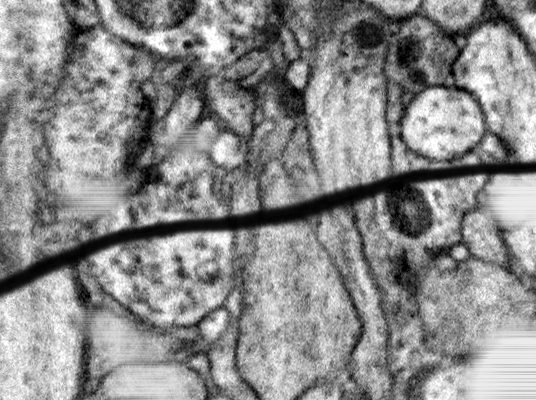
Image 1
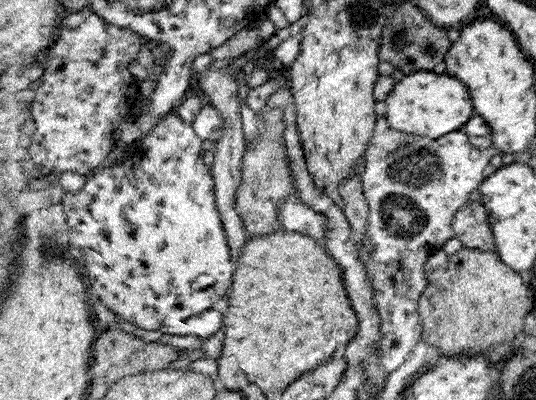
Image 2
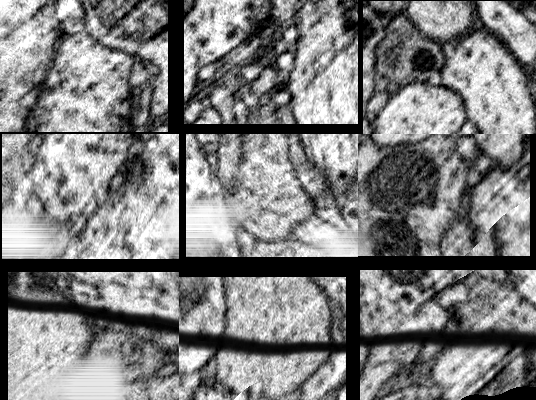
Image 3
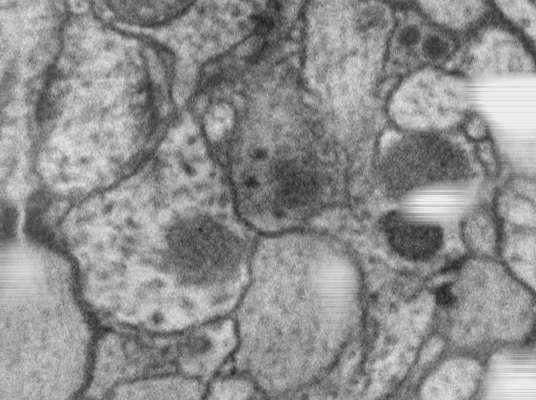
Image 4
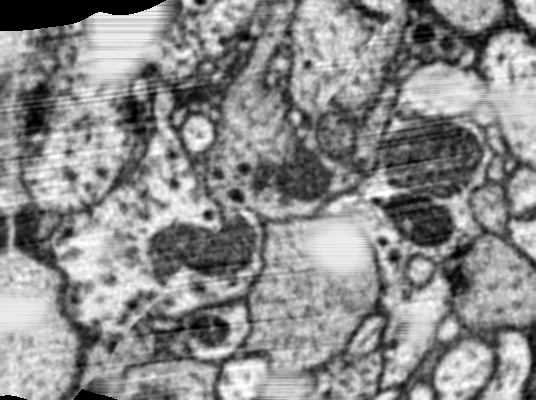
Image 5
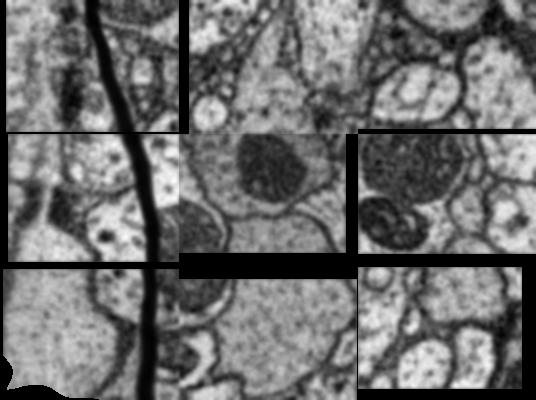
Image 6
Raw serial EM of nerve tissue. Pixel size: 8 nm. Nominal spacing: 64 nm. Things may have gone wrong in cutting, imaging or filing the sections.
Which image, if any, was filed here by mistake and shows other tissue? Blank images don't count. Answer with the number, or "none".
none

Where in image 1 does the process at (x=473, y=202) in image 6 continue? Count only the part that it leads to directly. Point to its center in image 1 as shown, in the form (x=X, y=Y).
(x=483, y=238)

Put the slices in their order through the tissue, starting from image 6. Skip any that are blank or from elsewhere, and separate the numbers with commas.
6, 5, 4, 3, 2, 1

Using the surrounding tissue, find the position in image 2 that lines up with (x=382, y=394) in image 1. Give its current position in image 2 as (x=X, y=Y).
(x=376, y=391)

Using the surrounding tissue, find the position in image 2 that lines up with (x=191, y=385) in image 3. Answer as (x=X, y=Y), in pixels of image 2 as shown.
(x=214, y=377)

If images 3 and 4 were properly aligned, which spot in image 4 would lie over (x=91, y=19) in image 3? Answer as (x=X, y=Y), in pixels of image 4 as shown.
(x=99, y=2)

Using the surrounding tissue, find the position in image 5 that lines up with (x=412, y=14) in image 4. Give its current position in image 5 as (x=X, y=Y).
(x=425, y=12)

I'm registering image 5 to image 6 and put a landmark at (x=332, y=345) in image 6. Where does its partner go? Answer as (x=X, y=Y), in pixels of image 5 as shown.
(x=359, y=321)

